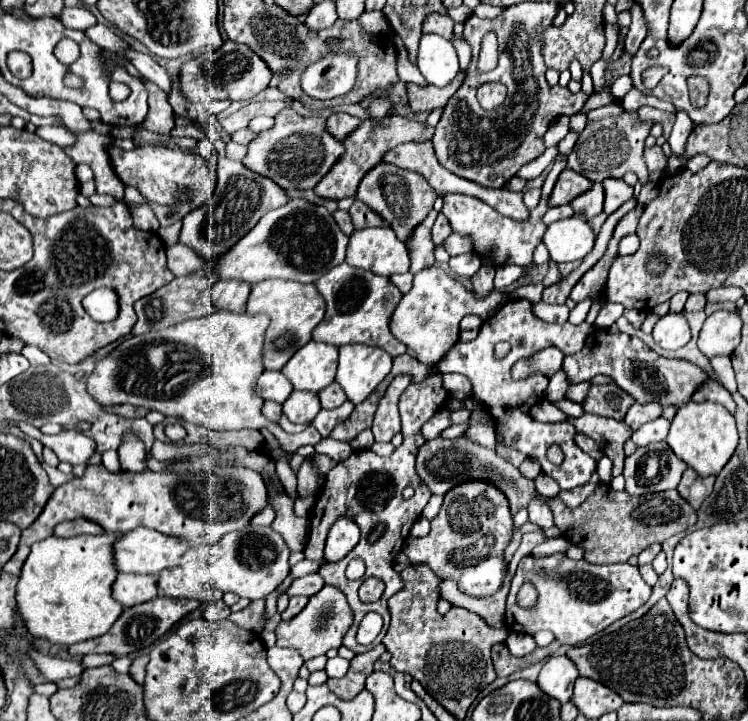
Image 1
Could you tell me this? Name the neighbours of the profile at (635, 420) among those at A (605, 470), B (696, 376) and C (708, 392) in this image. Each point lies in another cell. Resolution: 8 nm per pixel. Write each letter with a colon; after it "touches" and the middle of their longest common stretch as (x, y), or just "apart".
A: apart
B: touches (649, 401)
C: apart

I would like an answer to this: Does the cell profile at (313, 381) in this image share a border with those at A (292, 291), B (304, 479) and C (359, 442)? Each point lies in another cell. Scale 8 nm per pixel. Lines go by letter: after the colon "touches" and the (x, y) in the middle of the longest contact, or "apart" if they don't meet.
A: touches (293, 354)
B: apart
C: apart

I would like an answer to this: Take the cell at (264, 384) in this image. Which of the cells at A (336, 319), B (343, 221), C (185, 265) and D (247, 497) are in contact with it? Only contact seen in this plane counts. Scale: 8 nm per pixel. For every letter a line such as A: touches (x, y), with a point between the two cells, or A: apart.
A: apart
B: apart
C: apart
D: apart

